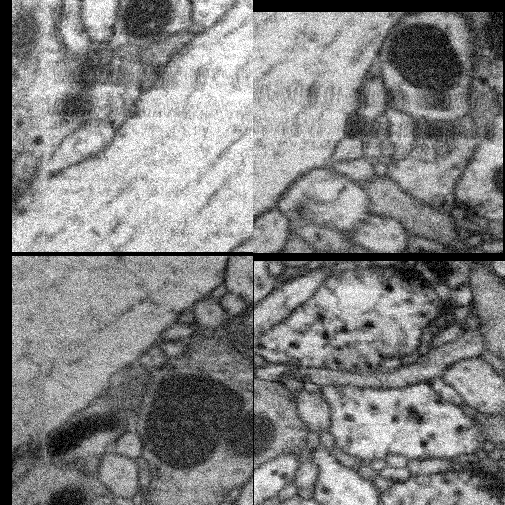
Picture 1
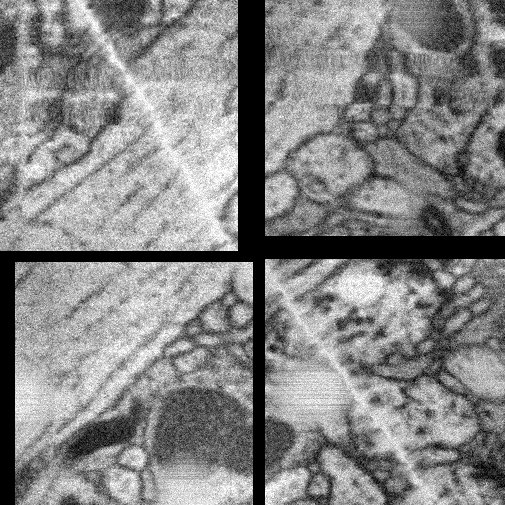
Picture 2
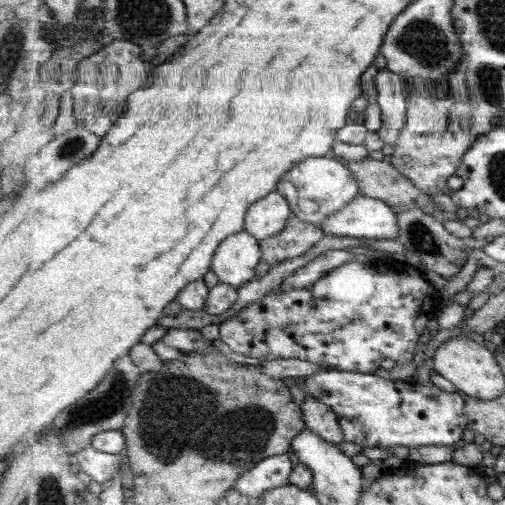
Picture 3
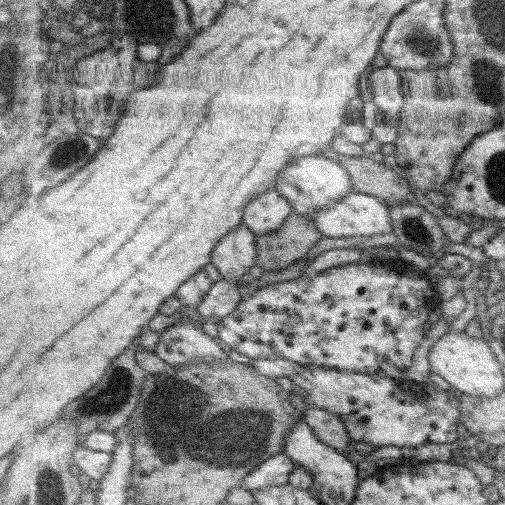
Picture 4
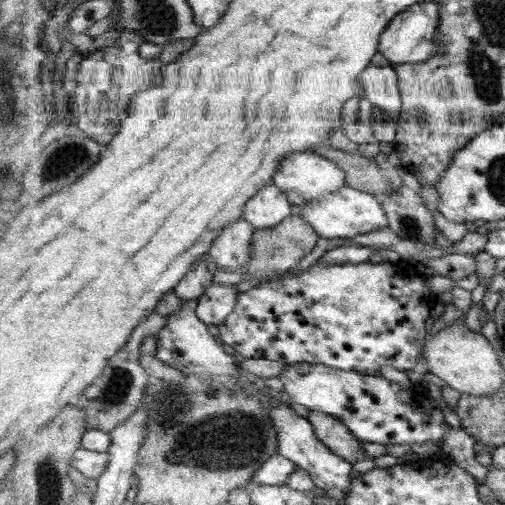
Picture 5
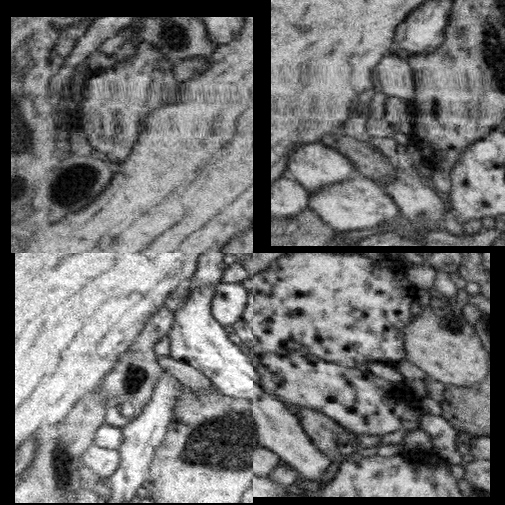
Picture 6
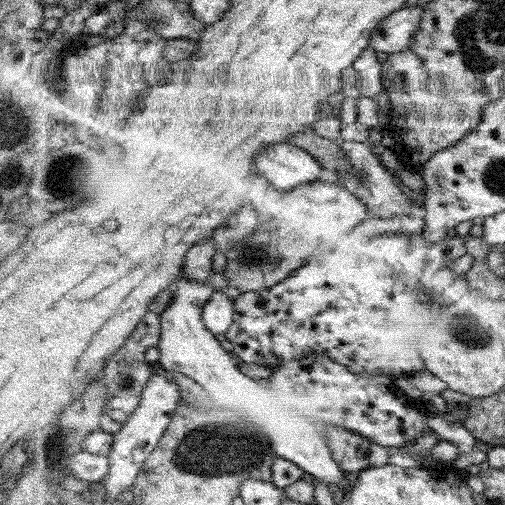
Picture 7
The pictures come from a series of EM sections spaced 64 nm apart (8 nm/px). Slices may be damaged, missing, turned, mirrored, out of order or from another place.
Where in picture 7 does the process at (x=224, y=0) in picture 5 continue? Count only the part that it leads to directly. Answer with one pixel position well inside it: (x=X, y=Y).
(x=211, y=0)

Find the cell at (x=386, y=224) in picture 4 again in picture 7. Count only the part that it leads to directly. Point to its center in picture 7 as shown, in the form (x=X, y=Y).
(x=324, y=208)

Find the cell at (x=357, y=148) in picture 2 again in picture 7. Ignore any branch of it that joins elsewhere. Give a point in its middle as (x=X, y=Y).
(x=286, y=165)

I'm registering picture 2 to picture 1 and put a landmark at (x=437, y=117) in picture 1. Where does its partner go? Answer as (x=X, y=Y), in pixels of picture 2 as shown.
(x=446, y=82)

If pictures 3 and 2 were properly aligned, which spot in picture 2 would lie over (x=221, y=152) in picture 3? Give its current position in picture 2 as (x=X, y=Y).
(x=200, y=143)

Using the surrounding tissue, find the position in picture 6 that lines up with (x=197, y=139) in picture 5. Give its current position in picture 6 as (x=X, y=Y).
(x=208, y=156)

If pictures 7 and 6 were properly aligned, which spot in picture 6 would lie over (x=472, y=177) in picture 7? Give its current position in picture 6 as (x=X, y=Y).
(x=497, y=173)

